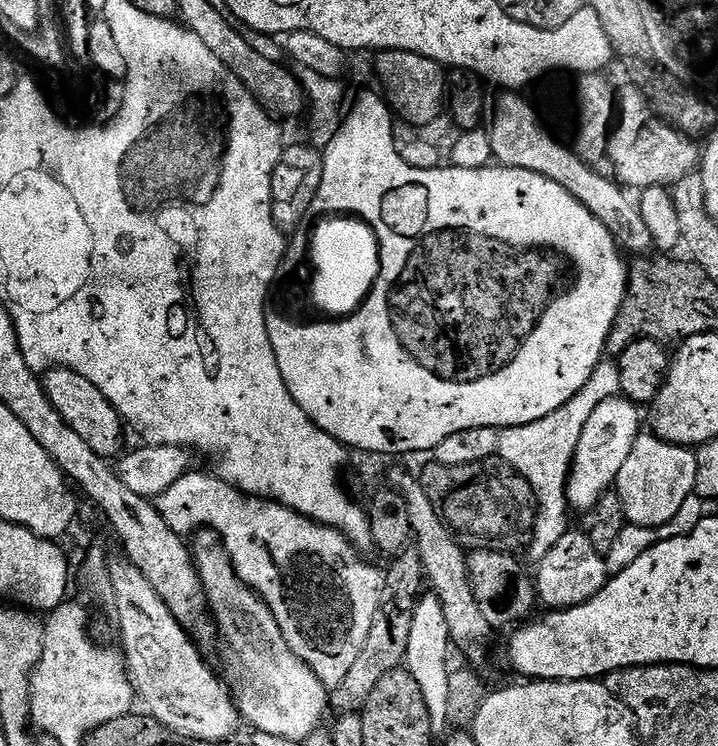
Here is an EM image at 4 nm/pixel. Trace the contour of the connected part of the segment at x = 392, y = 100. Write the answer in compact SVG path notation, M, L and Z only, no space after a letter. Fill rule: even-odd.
M382 52L374 60L374 76L393 113L408 124L424 128L446 108L446 76L441 65L416 52ZM441 72L441 73L440 73ZM384 87L384 88L383 88Z

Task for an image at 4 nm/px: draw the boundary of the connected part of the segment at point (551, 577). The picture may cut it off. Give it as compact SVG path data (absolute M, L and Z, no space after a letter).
M569 530L565 536L558 538L558 542L535 565L534 579L536 581L536 594L541 605L552 610L573 608L582 602L592 600L607 586L610 573L604 556L590 543L590 538L582 530Z

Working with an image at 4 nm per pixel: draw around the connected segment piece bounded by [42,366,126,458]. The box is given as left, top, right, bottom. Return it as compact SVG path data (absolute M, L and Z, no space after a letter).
M53 366L48 369L42 383L54 410L62 414L66 426L70 426L70 430L75 430L89 444L90 450L94 450L94 454L105 458L116 458L121 455L120 439L123 438L124 432L126 433L125 425L118 410L114 410L106 394L102 394L102 390L94 386L94 382L82 378L82 374L69 368Z

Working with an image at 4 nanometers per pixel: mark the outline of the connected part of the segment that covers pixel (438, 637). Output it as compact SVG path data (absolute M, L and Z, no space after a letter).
M434 594L421 595L410 622L410 646L406 650L404 664L406 670L418 682L422 698L426 698L426 710L430 710L433 729L440 730L448 724L446 701L450 699L450 665L448 665L448 648L450 649L450 626L446 626L446 614L442 614L442 602Z

